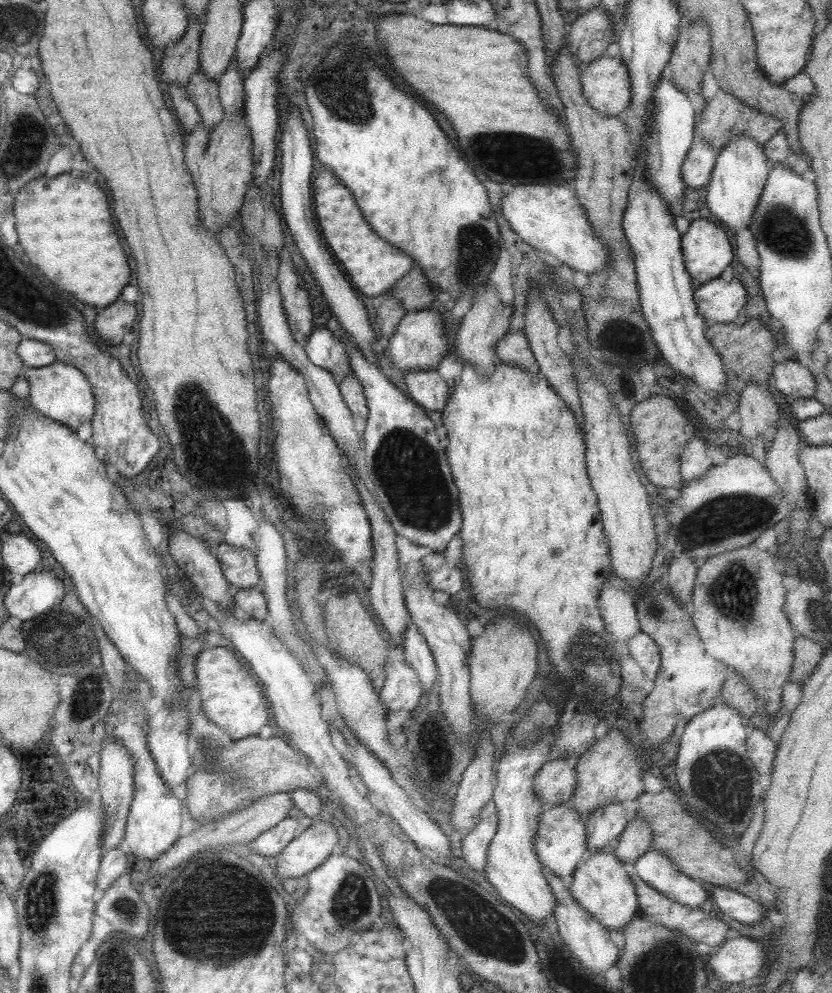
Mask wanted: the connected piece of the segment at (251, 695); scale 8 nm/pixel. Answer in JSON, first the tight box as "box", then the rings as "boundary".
{"box":[194,647,268,740],"boundary":[[[224,647],[200,650],[195,656],[194,688],[201,703],[200,709],[205,718],[214,726],[221,728],[233,740],[255,736],[268,724],[268,705],[262,694],[262,687],[243,667],[237,658]]]}

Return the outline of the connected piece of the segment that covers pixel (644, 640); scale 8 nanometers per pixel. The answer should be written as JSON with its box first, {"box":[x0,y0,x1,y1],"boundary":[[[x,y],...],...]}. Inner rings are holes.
{"box":[625,632,660,681],"boundary":[[[636,632],[625,642],[627,651],[631,659],[635,660],[645,678],[649,681],[654,680],[657,670],[659,670],[660,656],[657,645],[645,632]]]}

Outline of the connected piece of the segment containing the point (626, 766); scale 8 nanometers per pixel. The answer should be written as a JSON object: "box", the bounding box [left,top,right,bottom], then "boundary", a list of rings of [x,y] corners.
{"box":[573,725,647,822],"boundary":[[[621,725],[609,730],[601,738],[595,738],[586,752],[576,760],[575,788],[573,788],[573,809],[579,819],[584,822],[589,813],[609,803],[621,803],[627,812],[635,810],[637,798],[643,793],[641,778],[647,768],[646,760],[640,758],[640,753],[627,741],[621,733]]]}

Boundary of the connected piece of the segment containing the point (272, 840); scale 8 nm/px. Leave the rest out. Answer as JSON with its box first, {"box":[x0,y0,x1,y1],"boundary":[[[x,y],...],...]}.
{"box":[249,817,299,858],"boundary":[[[285,817],[272,828],[259,834],[257,839],[249,843],[249,849],[253,849],[253,853],[257,853],[257,856],[261,858],[262,856],[276,857],[287,846],[287,843],[297,836],[299,831],[298,820]]]}

